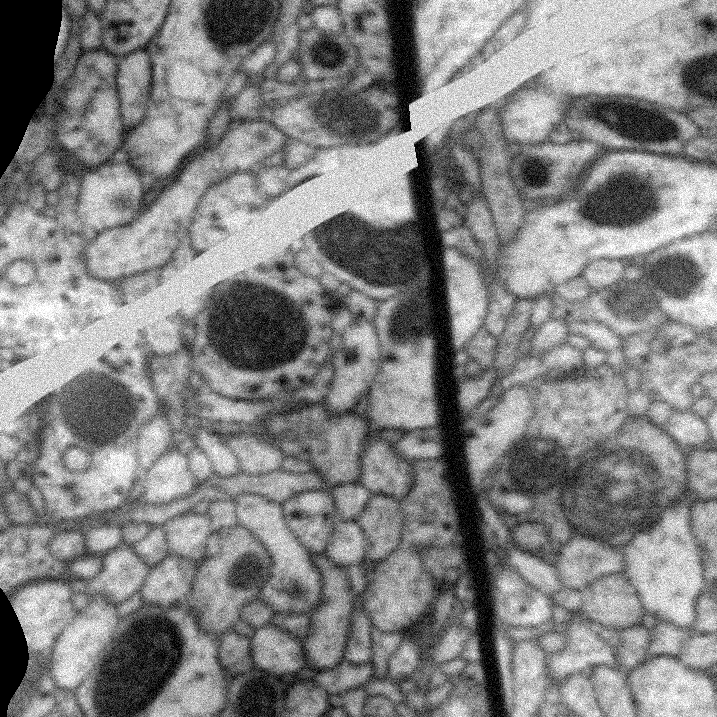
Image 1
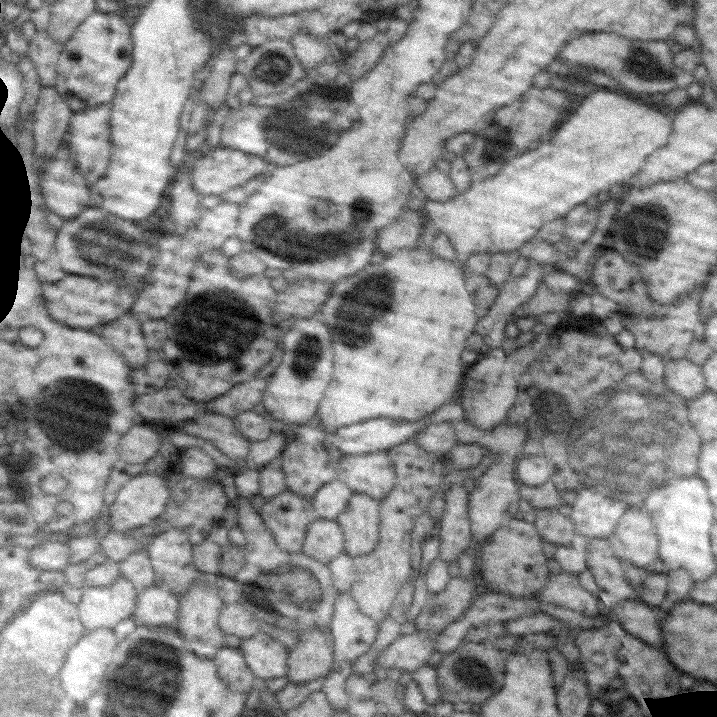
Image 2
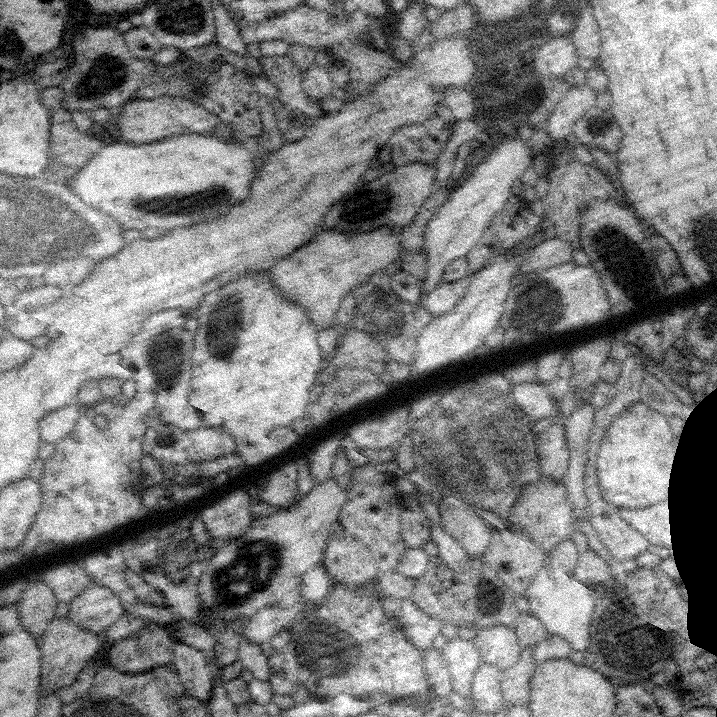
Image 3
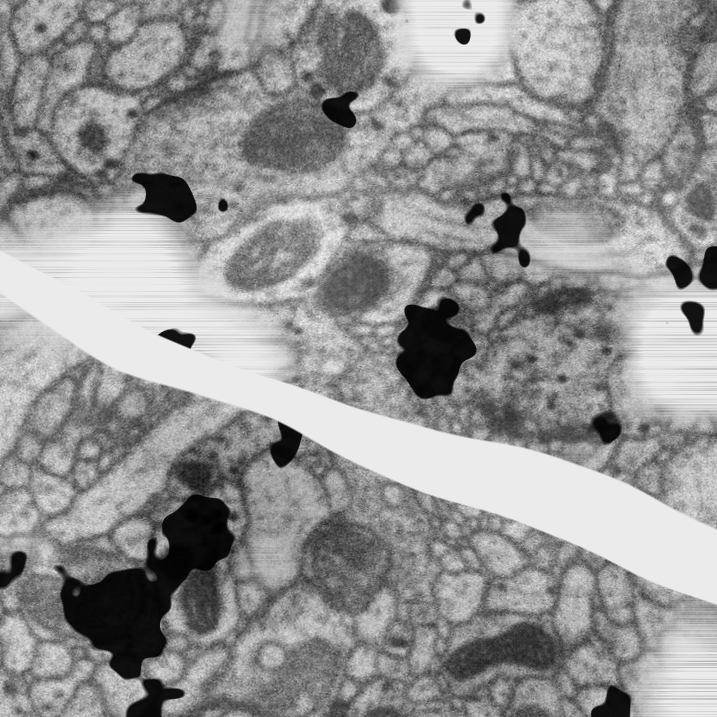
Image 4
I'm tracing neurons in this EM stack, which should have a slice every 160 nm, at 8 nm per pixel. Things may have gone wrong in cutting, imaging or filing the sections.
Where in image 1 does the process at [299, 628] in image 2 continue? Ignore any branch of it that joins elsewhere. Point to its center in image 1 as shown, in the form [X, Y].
[295, 584]

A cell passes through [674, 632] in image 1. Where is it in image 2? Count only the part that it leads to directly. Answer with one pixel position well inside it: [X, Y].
[681, 582]

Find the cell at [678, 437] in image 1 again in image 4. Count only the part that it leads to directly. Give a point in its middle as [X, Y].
[574, 619]

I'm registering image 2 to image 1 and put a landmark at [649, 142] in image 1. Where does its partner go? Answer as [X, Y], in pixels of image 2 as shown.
[617, 75]

